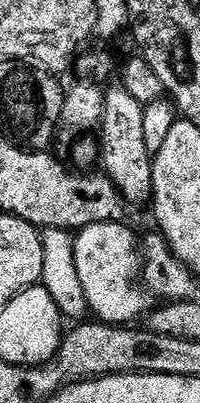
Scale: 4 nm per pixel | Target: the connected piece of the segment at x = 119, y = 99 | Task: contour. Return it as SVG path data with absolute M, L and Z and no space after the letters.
M117 82L104 91L105 104L99 125L101 148L99 144L99 164L104 175L113 181L118 195L126 205L148 205L153 199L153 155L144 144L143 114L145 105L132 98L122 83Z

